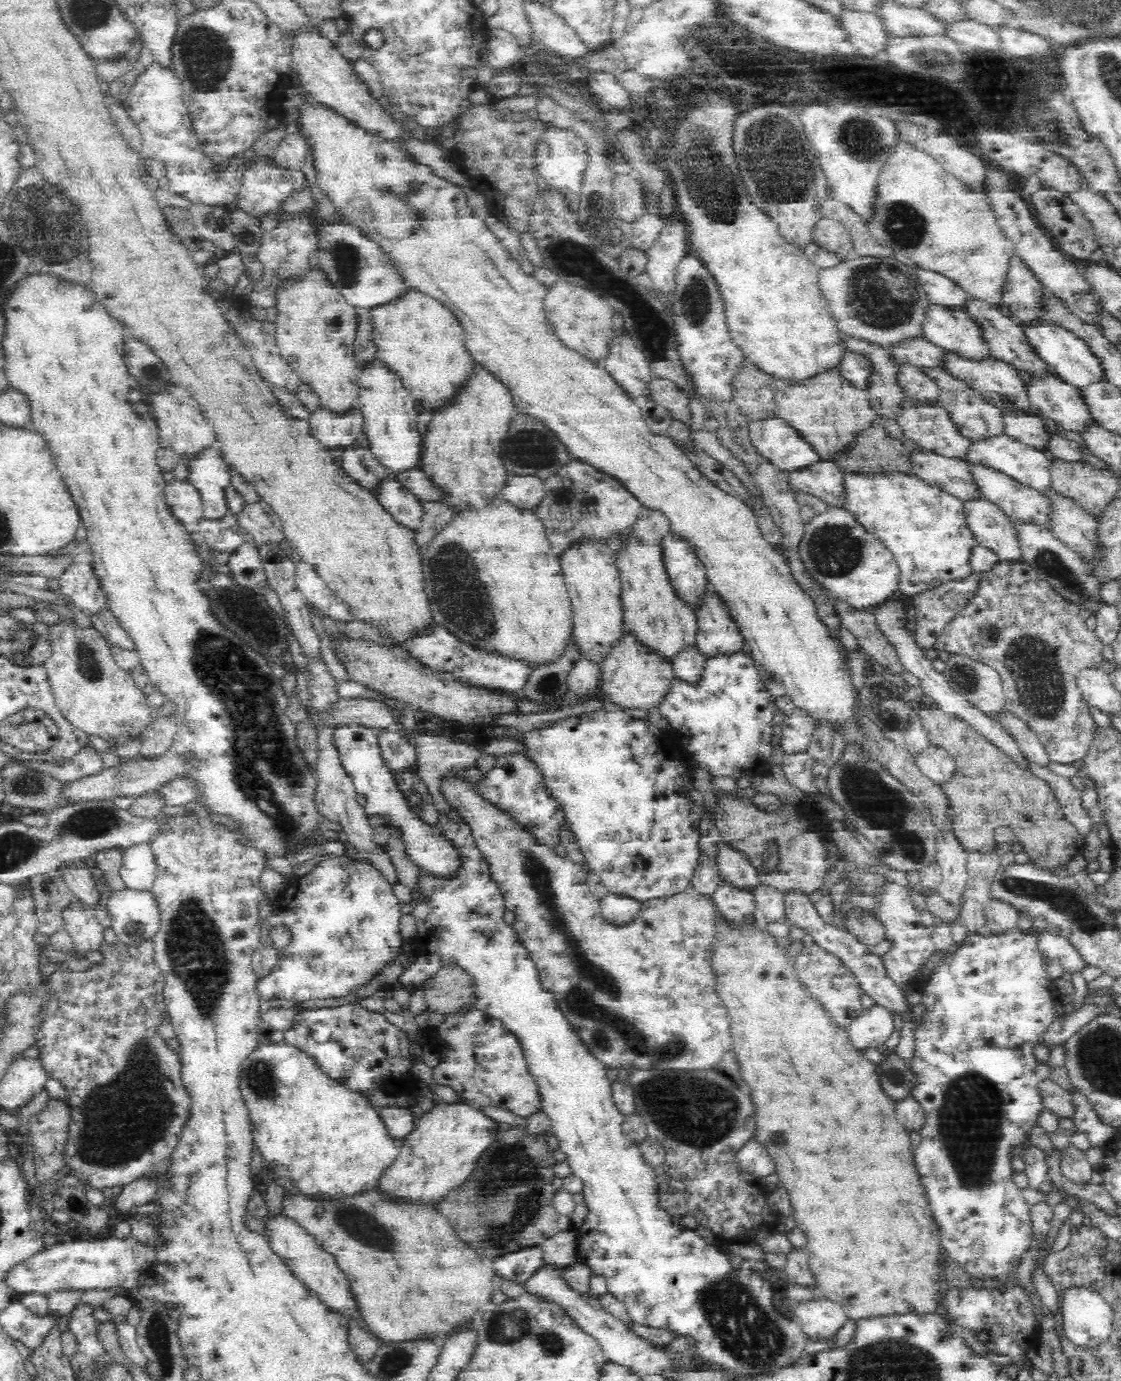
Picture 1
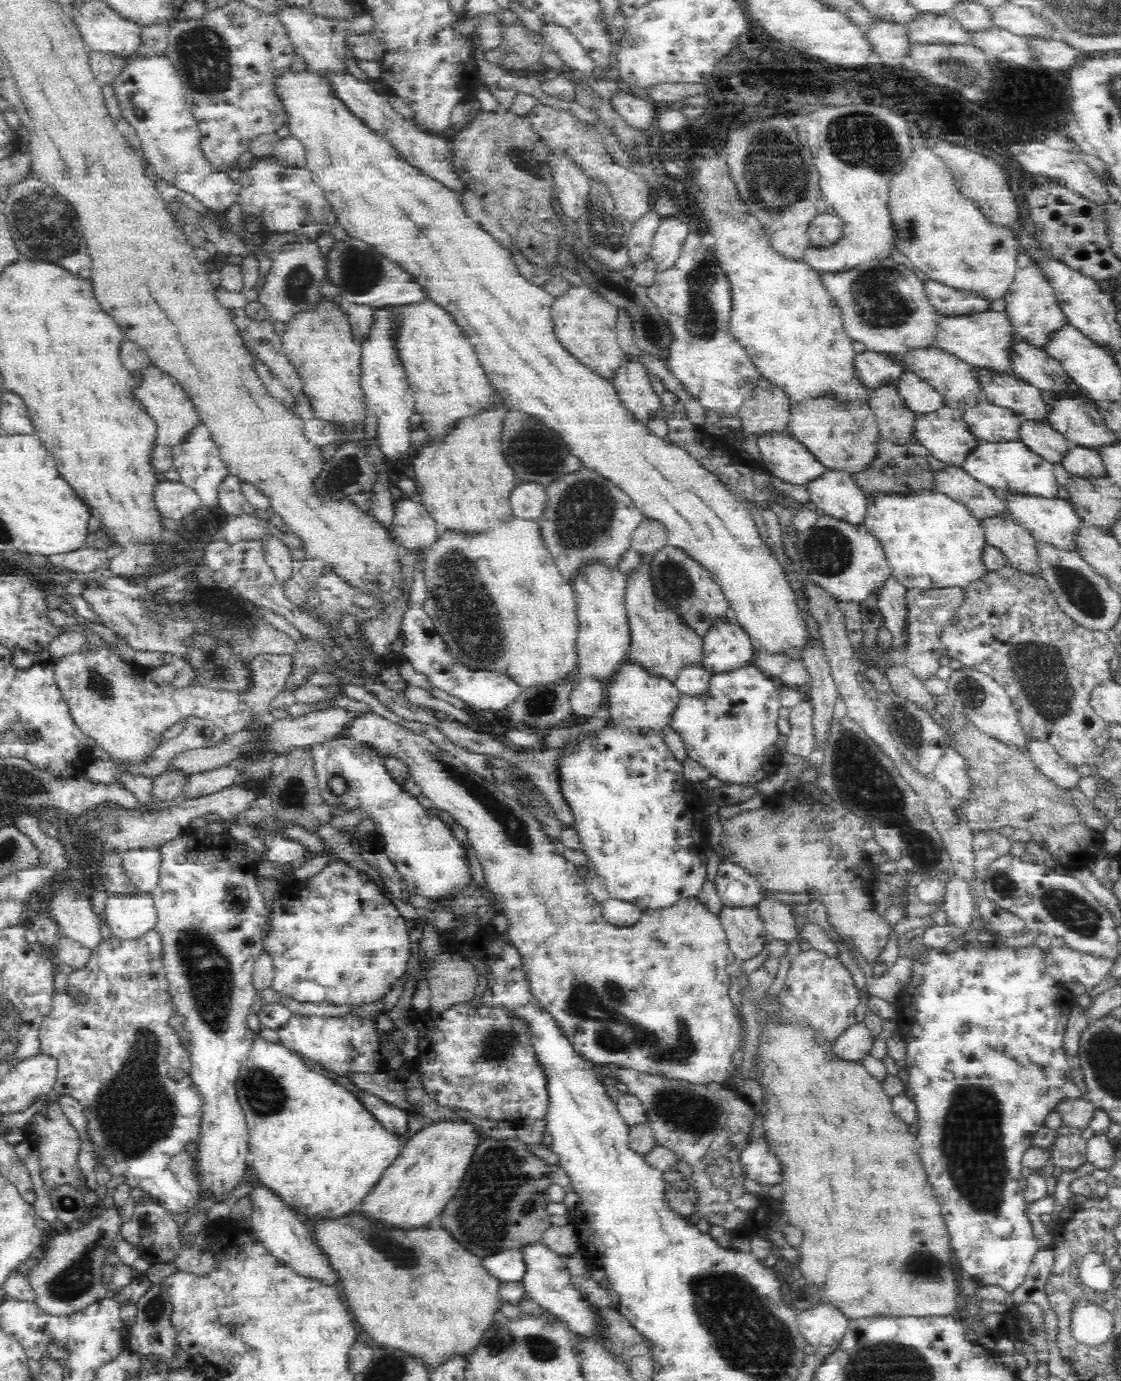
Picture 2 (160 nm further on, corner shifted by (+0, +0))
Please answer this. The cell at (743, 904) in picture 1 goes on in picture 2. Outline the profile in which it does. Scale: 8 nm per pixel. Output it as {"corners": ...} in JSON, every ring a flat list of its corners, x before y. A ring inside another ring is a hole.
{"corners":[[723,906,719,920,735,958,746,961,764,950,768,935,757,908]]}

